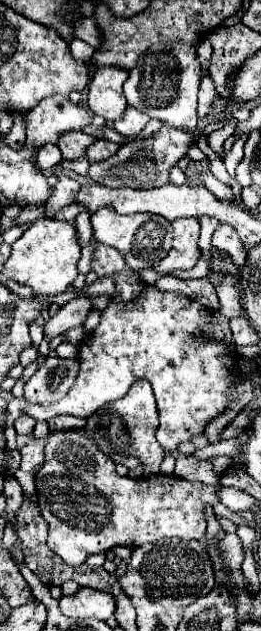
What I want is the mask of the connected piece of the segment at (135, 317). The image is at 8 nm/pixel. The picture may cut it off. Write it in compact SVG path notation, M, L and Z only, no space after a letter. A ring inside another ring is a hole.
M97 243L91 257L91 269L97 273L99 279L101 277L115 279L115 293L111 297L111 303L101 311L101 321L97 329L85 333L83 341L79 343L79 375L71 391L61 401L49 407L27 403L27 415L31 415L37 421L47 421L57 415L75 415L75 417L87 419L105 403L117 401L119 397L127 395L129 387L137 379L145 379L153 385L153 393L157 399L160 422L157 441L167 453L175 453L181 443L189 441L193 435L203 433L207 423L227 409L227 403L233 397L235 385L241 383L237 351L233 351L233 347L229 347L227 343L205 335L209 327L211 311L203 303L181 293L163 293L157 287L145 285L143 281L139 281L133 269L127 269L127 263L123 261L123 257L119 257L117 249L103 247Z

